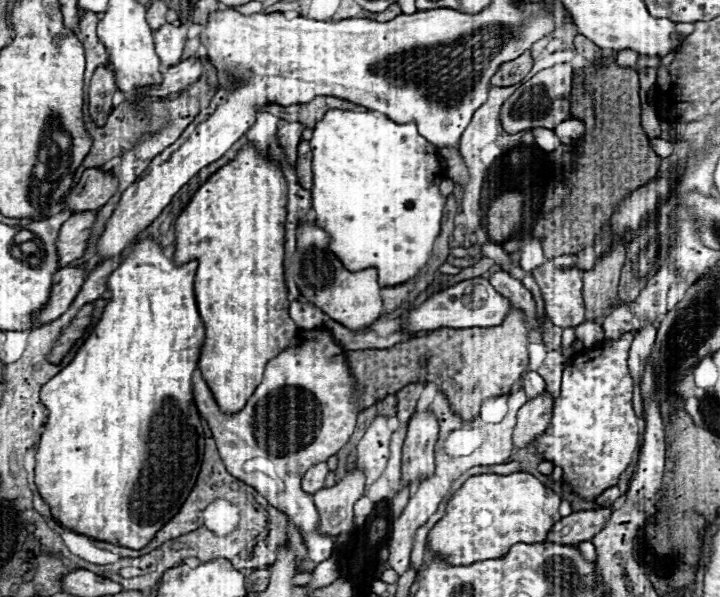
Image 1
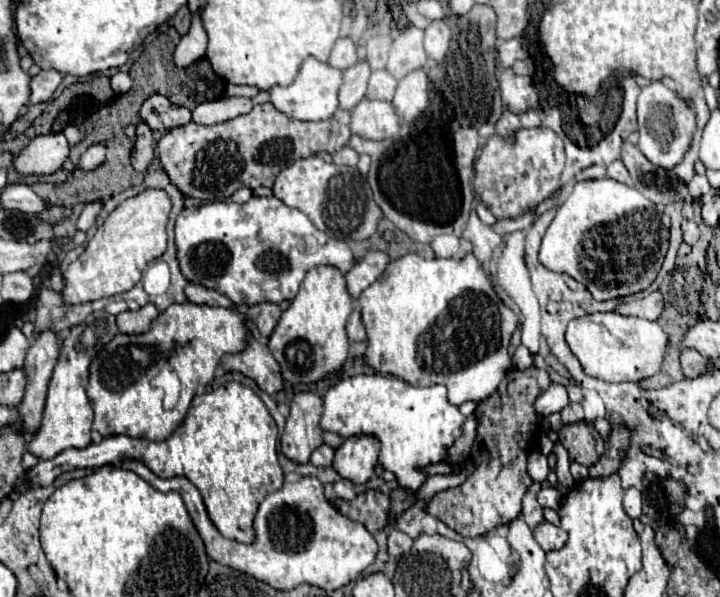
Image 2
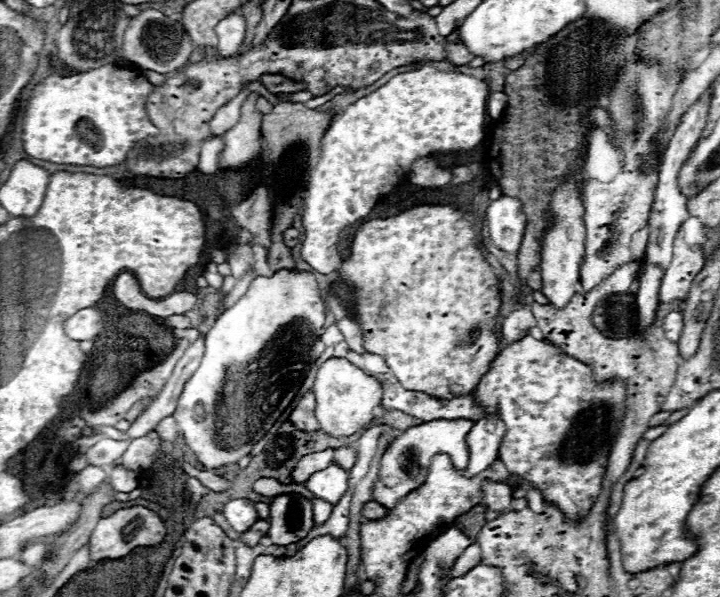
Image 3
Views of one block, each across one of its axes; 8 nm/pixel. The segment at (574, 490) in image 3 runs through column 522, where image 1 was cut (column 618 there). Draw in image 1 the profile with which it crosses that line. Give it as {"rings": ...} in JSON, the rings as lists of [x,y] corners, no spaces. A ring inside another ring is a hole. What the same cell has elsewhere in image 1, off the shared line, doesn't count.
{"rings":[[[626,332],[620,338],[606,340],[606,342],[602,342],[602,346],[584,350],[574,360],[570,360],[570,364],[564,368],[564,374],[562,374],[562,392],[556,398],[552,422],[544,434],[536,436],[536,454],[542,460],[552,462],[554,466],[560,466],[564,472],[562,482],[568,484],[572,488],[572,492],[578,494],[582,500],[592,502],[592,500],[596,500],[598,494],[616,486],[620,474],[630,464],[632,452],[638,448],[640,428],[638,428],[638,418],[632,408],[634,380],[632,380],[628,364],[626,364],[632,338],[634,338],[632,332]]]}

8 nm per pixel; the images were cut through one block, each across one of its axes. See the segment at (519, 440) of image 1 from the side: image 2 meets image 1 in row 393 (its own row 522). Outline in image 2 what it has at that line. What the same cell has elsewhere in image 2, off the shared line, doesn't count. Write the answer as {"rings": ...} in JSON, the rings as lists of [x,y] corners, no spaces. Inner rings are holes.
{"rings":[[[542,522],[534,530],[534,538],[542,546],[544,552],[552,552],[552,550],[560,550],[566,544],[568,534],[562,528],[558,528],[558,526],[550,524],[550,522]]]}

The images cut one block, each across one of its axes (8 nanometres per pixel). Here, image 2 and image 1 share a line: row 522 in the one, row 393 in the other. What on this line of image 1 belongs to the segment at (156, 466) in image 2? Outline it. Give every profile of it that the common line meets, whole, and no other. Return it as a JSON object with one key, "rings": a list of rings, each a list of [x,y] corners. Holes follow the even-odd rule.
{"rings":[[[246,142],[242,148],[236,150],[236,156],[224,164],[216,174],[212,174],[212,178],[208,178],[192,196],[192,200],[188,202],[188,206],[184,206],[184,210],[180,212],[180,216],[176,218],[176,252],[174,258],[178,264],[190,262],[190,260],[198,260],[198,272],[196,272],[196,280],[194,280],[194,292],[196,292],[196,302],[198,302],[198,310],[200,316],[204,320],[206,326],[206,340],[202,346],[202,354],[200,354],[200,370],[202,376],[206,378],[218,406],[228,412],[234,414],[236,410],[242,410],[248,402],[248,398],[254,394],[256,386],[262,382],[262,374],[264,374],[264,366],[268,360],[272,360],[276,354],[280,354],[284,348],[290,346],[290,340],[296,336],[296,324],[290,320],[288,316],[288,298],[286,298],[286,284],[284,284],[284,222],[286,222],[286,204],[288,204],[288,184],[286,178],[282,174],[280,162],[276,158],[264,156],[260,154],[252,142]]]}

